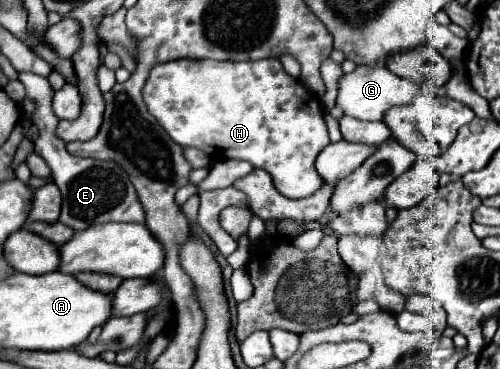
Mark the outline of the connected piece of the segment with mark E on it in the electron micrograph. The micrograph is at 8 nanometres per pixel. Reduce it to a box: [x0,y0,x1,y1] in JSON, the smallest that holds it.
[18,72,144,230]

